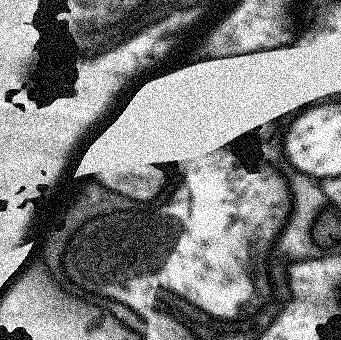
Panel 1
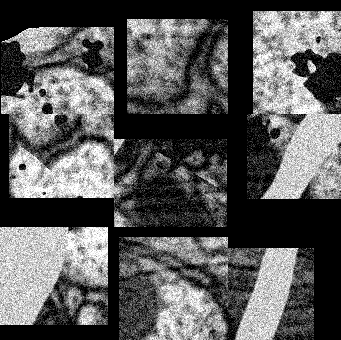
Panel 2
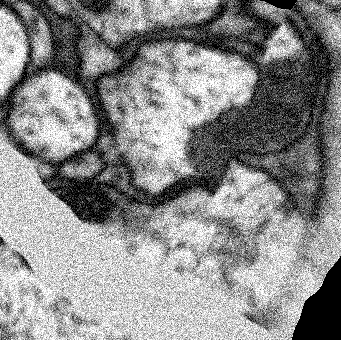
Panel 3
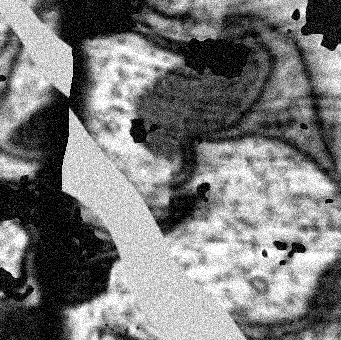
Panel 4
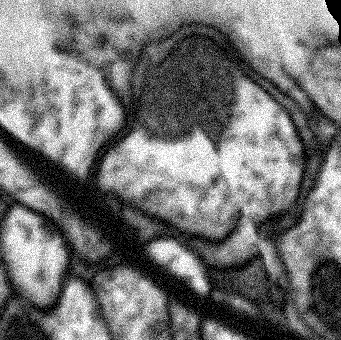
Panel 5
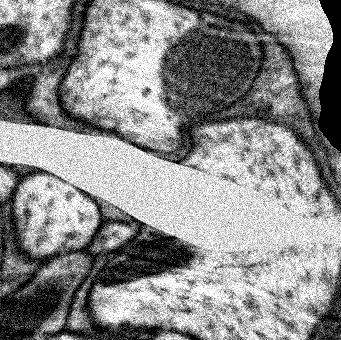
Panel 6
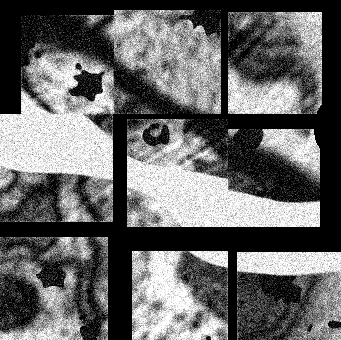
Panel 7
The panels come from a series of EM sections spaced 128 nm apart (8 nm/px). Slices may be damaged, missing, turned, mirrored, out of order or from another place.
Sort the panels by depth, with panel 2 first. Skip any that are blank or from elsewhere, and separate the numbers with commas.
2, 6, 4, 3, 5, 7, 1

